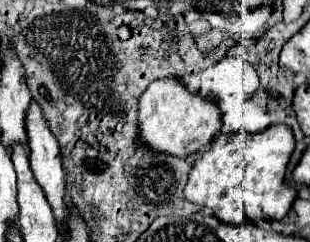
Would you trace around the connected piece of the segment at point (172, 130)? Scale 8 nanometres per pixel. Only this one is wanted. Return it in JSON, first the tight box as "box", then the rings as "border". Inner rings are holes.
{"box":[138,77,222,157],"border":[[[164,77],[152,81],[140,97],[138,111],[140,143],[176,157],[188,157],[192,153],[198,153],[204,145],[212,143],[212,139],[222,127],[222,113],[216,101],[202,97],[200,93],[188,91],[178,77]]]}

